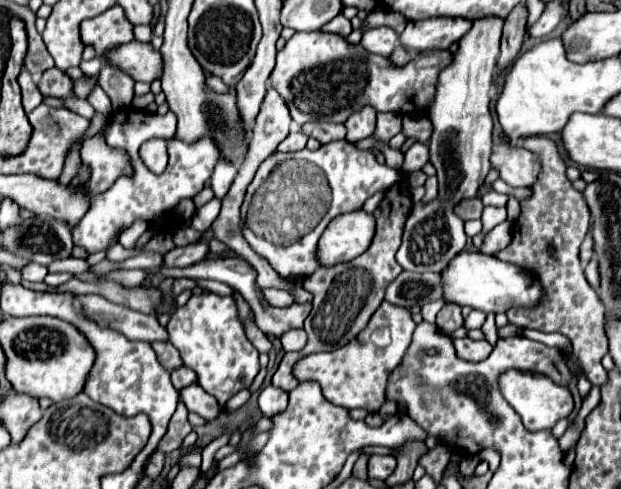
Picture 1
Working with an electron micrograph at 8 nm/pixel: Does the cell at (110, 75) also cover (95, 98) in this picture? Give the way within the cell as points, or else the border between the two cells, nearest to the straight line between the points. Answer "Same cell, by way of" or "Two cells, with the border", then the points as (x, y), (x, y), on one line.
Two cells, with the border (98, 83), (105, 91), (105, 94), (111, 99), (114, 111)

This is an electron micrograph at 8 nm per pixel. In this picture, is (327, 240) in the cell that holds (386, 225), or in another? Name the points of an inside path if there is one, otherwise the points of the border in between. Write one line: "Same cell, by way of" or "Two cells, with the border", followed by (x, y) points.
Two cells, with the border (323, 266), (334, 266), (343, 262), (350, 262), (369, 249), (376, 234), (376, 220), (372, 214)

